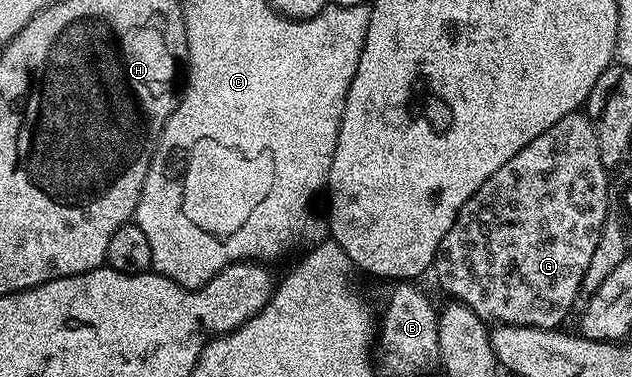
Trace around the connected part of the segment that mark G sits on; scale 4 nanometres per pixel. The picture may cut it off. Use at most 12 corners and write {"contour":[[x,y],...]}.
{"contour":[[588,114],[465,202],[438,285],[546,329],[581,295],[609,207]]}

